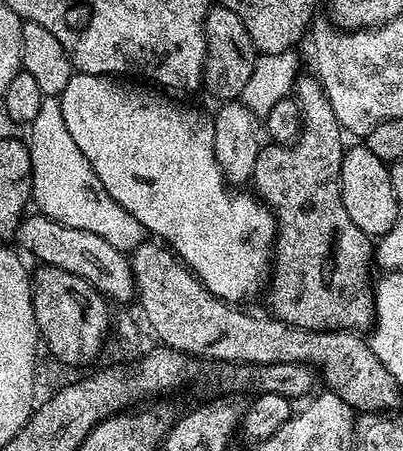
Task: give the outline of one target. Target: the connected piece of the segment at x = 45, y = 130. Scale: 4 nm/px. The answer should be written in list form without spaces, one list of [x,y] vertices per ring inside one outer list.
[[[45,96],[30,132],[32,137],[27,137],[26,143],[32,159],[32,200],[43,215],[60,224],[74,226],[74,230],[98,234],[98,238],[125,254],[145,243],[146,233],[138,218],[114,202],[82,150],[78,150],[74,138],[70,138],[70,130],[66,130],[66,122],[62,122],[62,106],[57,97]]]

